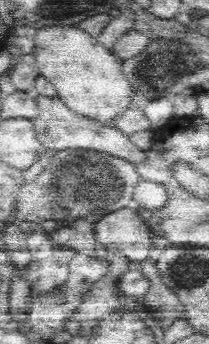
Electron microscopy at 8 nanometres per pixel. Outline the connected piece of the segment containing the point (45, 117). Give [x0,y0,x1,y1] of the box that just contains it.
[32,94,144,165]

